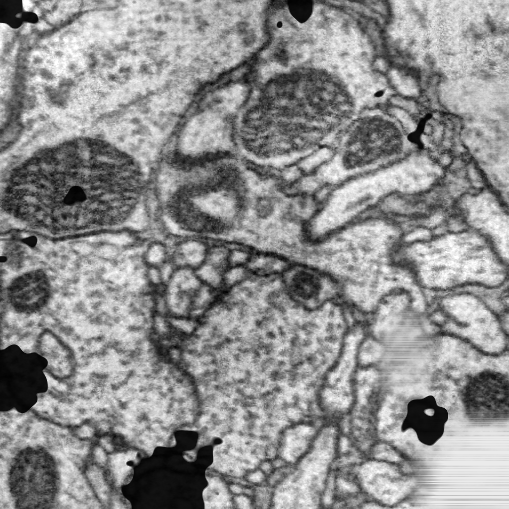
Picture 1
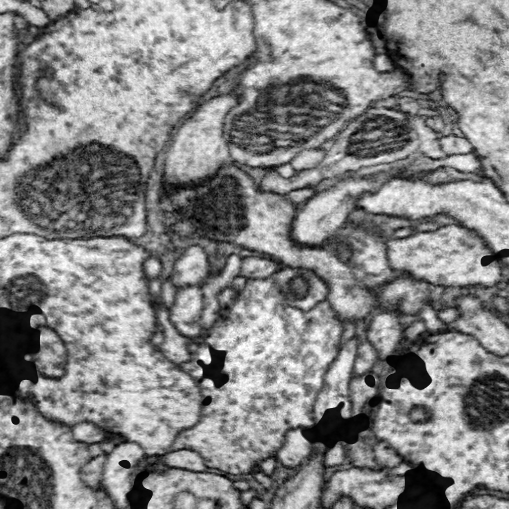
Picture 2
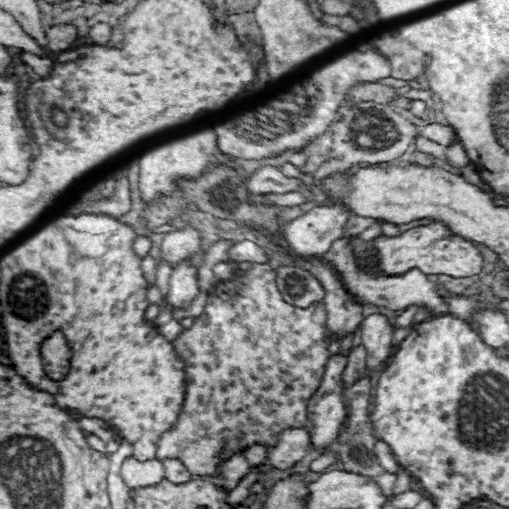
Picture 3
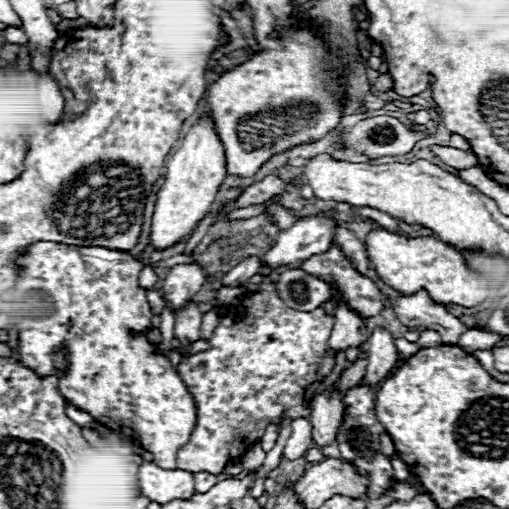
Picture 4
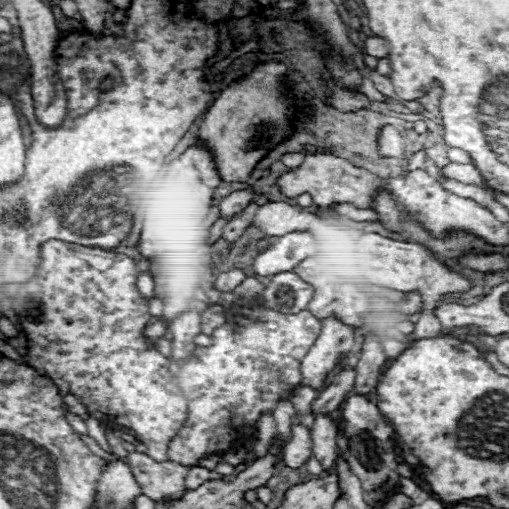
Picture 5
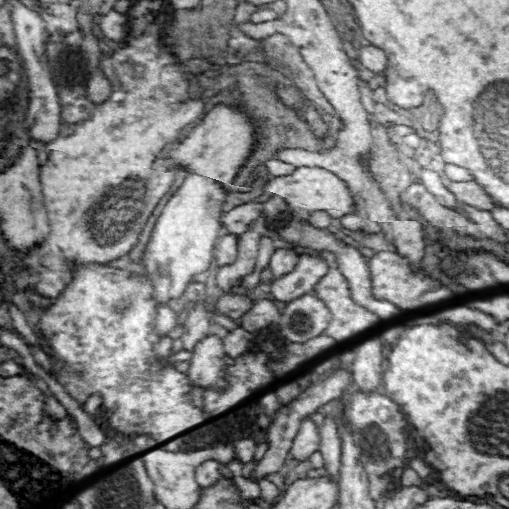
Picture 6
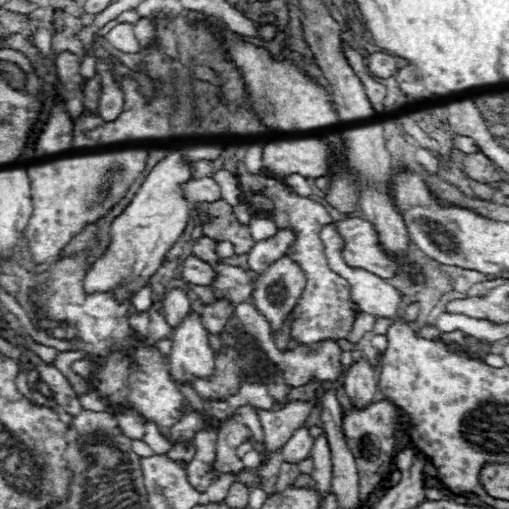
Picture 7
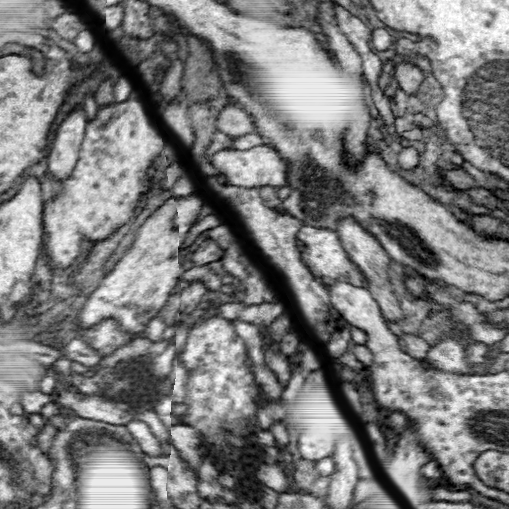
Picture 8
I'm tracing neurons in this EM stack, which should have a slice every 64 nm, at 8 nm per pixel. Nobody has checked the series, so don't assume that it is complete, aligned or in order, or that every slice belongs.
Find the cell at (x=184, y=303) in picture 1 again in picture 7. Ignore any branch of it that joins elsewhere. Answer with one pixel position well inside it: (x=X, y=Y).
(x=191, y=357)

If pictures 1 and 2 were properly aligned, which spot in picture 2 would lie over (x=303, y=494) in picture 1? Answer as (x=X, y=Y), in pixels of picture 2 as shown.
(x=302, y=499)

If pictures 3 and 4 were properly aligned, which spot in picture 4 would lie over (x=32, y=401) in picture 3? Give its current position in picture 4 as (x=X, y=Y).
(x=35, y=404)

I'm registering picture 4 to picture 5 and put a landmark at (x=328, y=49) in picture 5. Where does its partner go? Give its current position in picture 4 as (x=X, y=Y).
(x=328, y=52)

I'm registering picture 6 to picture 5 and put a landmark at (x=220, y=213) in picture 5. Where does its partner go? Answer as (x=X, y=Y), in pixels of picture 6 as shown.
(x=236, y=225)

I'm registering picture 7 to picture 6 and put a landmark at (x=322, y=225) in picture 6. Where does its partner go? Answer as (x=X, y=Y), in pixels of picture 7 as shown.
(x=301, y=191)

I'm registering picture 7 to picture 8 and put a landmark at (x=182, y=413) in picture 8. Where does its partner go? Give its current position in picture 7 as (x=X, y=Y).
(x=172, y=434)

